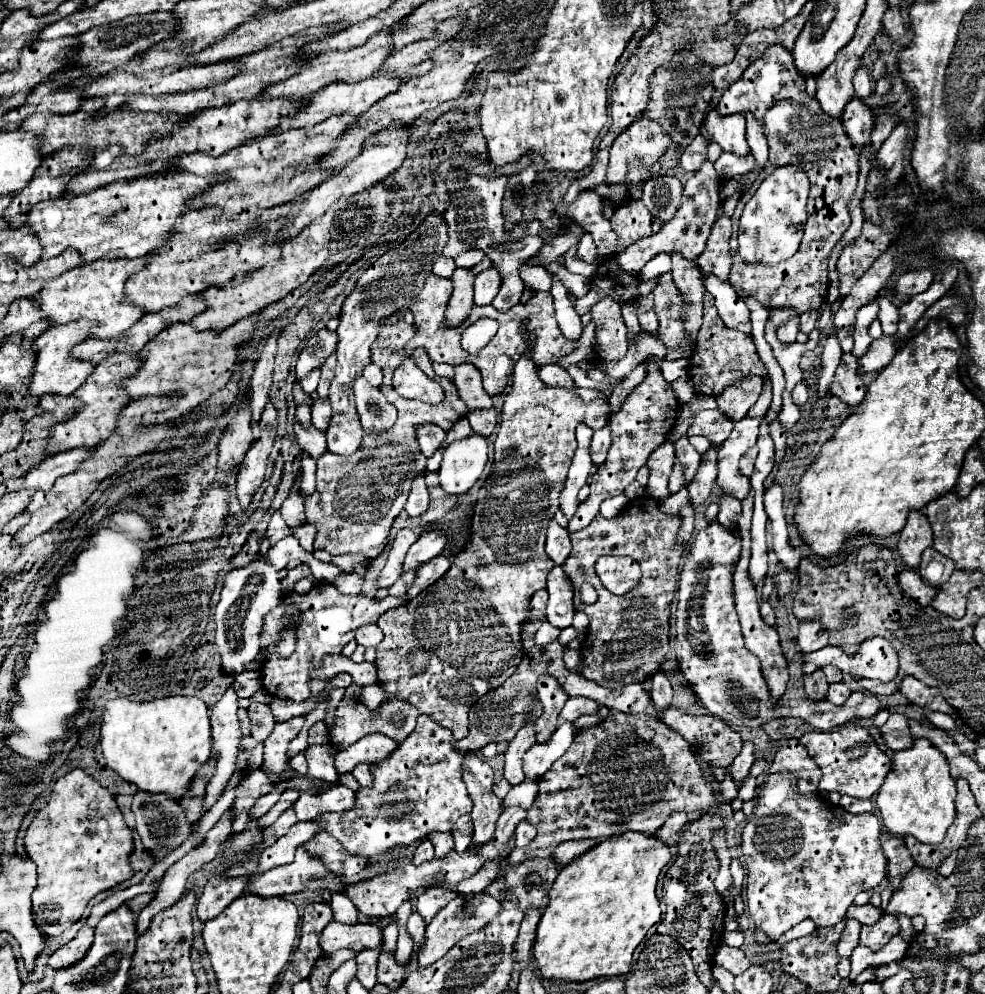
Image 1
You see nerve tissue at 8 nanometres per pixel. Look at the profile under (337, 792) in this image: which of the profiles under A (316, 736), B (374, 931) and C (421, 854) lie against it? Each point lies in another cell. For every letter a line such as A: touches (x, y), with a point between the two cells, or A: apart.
A: apart
B: apart
C: apart

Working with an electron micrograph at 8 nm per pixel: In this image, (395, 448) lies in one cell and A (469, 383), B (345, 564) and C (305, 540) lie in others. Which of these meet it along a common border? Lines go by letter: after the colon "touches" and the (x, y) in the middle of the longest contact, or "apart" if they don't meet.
A: touches (459, 395)
B: touches (352, 554)
C: touches (313, 535)

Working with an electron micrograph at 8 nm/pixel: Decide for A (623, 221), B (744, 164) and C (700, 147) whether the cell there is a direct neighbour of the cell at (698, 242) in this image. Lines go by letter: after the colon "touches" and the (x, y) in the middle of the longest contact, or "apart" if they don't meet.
A: touches (635, 241)
B: touches (716, 172)
C: touches (699, 166)

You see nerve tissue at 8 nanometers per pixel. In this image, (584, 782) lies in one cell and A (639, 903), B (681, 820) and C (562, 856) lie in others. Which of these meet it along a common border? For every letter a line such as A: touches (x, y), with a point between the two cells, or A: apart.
A: touches (638, 831)
B: touches (668, 818)
C: touches (572, 840)

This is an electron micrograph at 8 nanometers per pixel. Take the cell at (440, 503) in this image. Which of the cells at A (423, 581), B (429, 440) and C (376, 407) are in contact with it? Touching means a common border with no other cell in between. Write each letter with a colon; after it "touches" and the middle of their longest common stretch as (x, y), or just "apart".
A: apart
B: apart
C: apart

